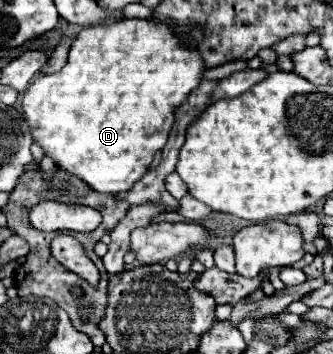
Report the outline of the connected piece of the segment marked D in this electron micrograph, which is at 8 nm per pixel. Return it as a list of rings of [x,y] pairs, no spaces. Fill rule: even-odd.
[[[140,18],[104,22],[80,30],[72,42],[68,62],[58,74],[36,76],[22,98],[22,110],[34,142],[40,144],[58,168],[96,192],[118,194],[130,190],[150,170],[154,154],[168,140],[176,108],[200,86],[204,70],[198,52],[182,46],[166,24]]]

